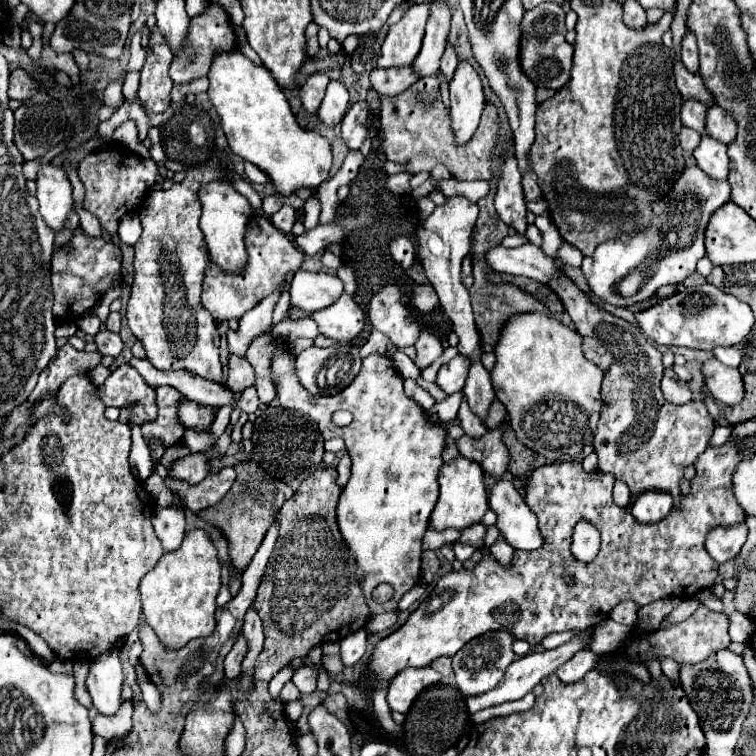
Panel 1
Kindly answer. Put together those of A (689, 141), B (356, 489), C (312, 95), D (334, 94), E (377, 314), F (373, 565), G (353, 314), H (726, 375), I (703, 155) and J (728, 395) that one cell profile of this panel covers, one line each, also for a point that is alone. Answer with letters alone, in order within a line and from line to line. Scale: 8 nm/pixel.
A
B F
C
D
E
G
H J
I

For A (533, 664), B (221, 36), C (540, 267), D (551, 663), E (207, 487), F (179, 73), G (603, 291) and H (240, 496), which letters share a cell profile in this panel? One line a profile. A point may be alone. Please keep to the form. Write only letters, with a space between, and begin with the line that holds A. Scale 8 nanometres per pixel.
A D
B F
C
E
G
H

